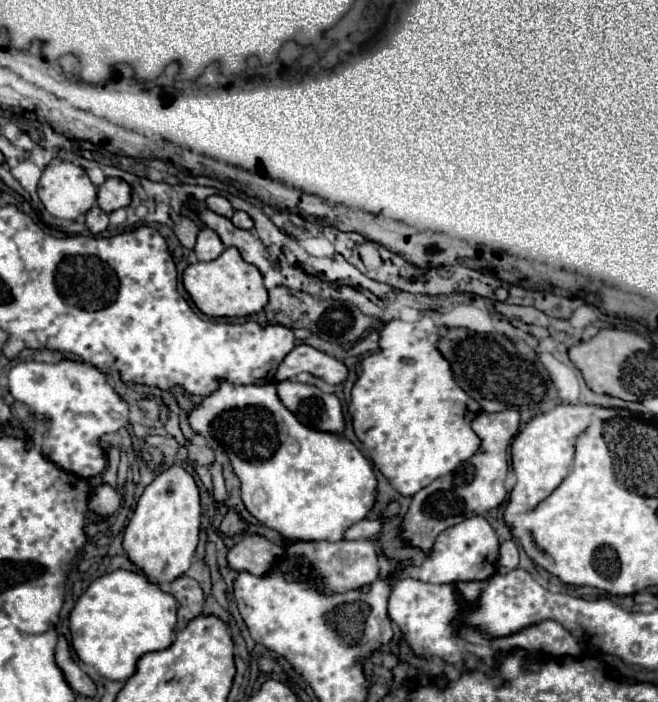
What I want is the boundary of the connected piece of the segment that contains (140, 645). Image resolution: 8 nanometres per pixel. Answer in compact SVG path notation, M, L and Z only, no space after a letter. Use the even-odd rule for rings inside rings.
M116 570L94 580L76 600L70 612L72 648L78 658L108 680L128 680L136 660L146 652L164 650L172 644L176 626L174 596L150 584L140 572Z

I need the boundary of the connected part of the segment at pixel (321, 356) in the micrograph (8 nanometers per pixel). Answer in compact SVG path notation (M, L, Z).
M308 344L296 346L278 366L276 380L294 378L300 372L310 372L328 384L340 384L348 376L348 368L334 356L328 356Z

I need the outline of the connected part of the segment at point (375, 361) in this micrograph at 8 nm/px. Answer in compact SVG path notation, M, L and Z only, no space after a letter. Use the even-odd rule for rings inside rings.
M422 312L418 322L390 320L380 330L380 352L362 360L362 374L352 388L348 412L352 416L354 434L368 450L372 462L384 478L402 494L412 496L432 480L452 472L460 462L468 460L480 446L470 422L480 412L480 406L454 382L450 364L436 350L438 330L430 318L432 312Z

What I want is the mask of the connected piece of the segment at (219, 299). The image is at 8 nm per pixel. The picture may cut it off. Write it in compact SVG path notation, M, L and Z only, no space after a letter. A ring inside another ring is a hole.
M226 248L216 260L190 264L184 270L182 282L196 308L212 318L248 318L262 312L268 302L268 292L264 288L260 270L254 264L242 260L236 248Z

